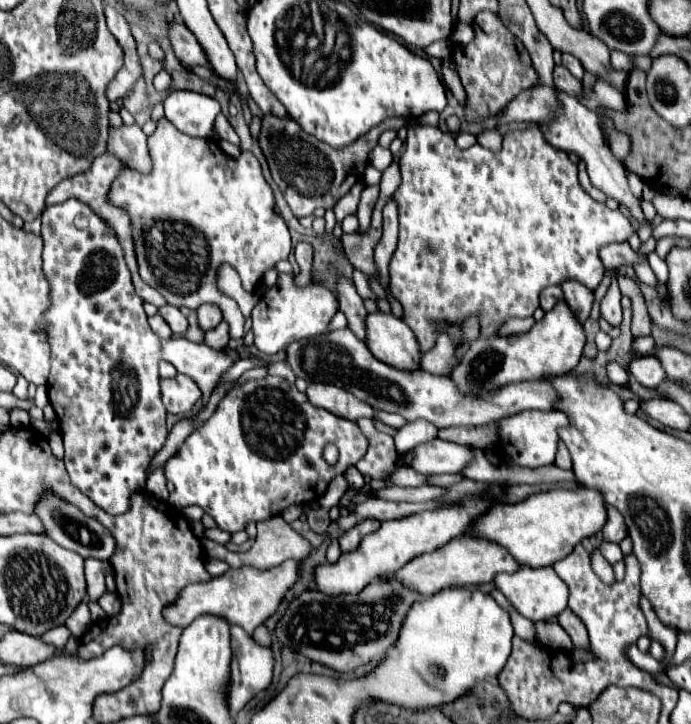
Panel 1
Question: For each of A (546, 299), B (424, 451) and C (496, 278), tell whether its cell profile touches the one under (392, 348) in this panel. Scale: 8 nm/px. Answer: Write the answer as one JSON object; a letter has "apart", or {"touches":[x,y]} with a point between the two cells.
{"A":"apart","B":"apart","C":{"touches":[414,334]}}

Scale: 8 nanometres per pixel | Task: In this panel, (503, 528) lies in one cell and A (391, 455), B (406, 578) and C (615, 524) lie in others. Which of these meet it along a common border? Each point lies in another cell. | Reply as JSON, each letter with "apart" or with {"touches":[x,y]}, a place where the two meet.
{"A":"apart","B":{"touches":[498,544]},"C":{"touches":[606,519]}}

